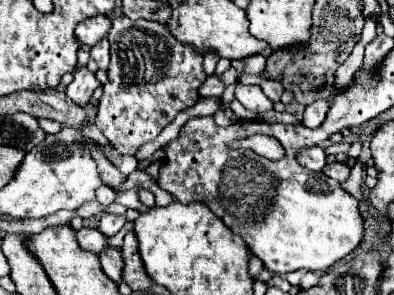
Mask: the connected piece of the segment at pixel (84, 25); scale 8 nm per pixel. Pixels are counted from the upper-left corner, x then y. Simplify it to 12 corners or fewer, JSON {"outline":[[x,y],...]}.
{"outline":[[107,16],[87,18],[77,24],[81,44],[95,46],[111,30]]}

